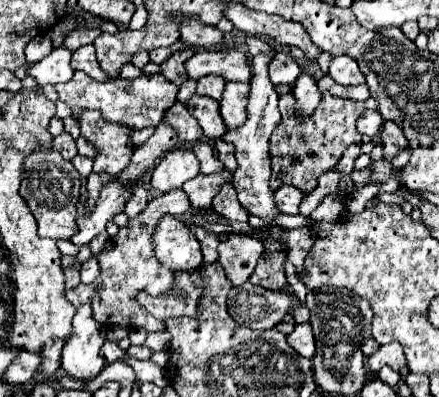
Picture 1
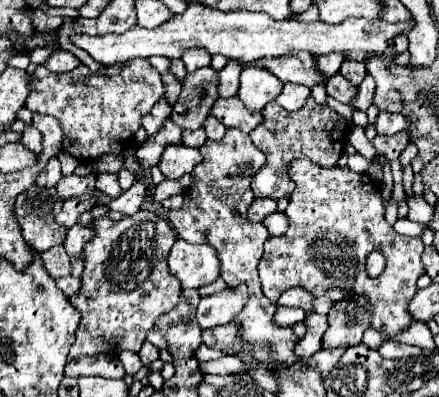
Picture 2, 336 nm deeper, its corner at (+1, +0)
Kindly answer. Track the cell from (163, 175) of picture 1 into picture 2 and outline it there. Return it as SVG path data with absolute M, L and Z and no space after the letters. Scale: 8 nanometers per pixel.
M168 145L158 167L166 179L180 179L186 173L192 173L200 161L202 155L198 149L190 149L186 145Z

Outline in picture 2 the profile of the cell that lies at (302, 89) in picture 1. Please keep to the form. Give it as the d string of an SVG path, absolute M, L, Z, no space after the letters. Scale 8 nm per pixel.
M328 53L328 55L318 55L316 63L318 63L318 69L324 77L332 77L334 73L338 73L344 59L346 59L344 53Z

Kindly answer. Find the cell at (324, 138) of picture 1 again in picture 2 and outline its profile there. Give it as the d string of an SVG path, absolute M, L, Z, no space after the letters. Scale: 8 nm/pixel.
M312 97L306 101L306 105L300 111L286 111L278 103L270 103L264 111L264 123L256 127L250 133L252 143L264 151L266 165L258 171L258 175L252 181L252 193L256 199L262 197L274 197L276 201L282 197L290 197L294 189L294 181L286 175L286 169L292 159L306 157L312 159L320 167L334 167L340 155L344 153L344 147L348 143L348 123L330 107L318 105Z

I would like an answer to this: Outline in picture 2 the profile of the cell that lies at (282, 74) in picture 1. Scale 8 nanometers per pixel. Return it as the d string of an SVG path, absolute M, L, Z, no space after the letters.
M286 83L282 87L282 93L278 97L278 103L282 107L286 107L288 111L298 111L302 103L306 103L306 99L310 97L310 89L306 87L300 87L300 85L292 85L292 83Z

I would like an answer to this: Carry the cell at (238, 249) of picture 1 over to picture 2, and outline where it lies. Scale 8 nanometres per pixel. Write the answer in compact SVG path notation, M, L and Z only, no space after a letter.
M244 285L238 289L224 289L222 293L202 297L196 309L196 319L200 329L210 329L230 323L238 315L238 311L242 311L244 303L246 303Z

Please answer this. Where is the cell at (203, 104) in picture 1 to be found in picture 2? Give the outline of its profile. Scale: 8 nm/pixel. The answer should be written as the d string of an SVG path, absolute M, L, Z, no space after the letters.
M238 97L218 99L210 113L220 123L224 123L226 127L236 127L242 133L250 133L252 129L256 129L262 123L262 113L250 113L246 109L246 105L242 105L242 101Z

